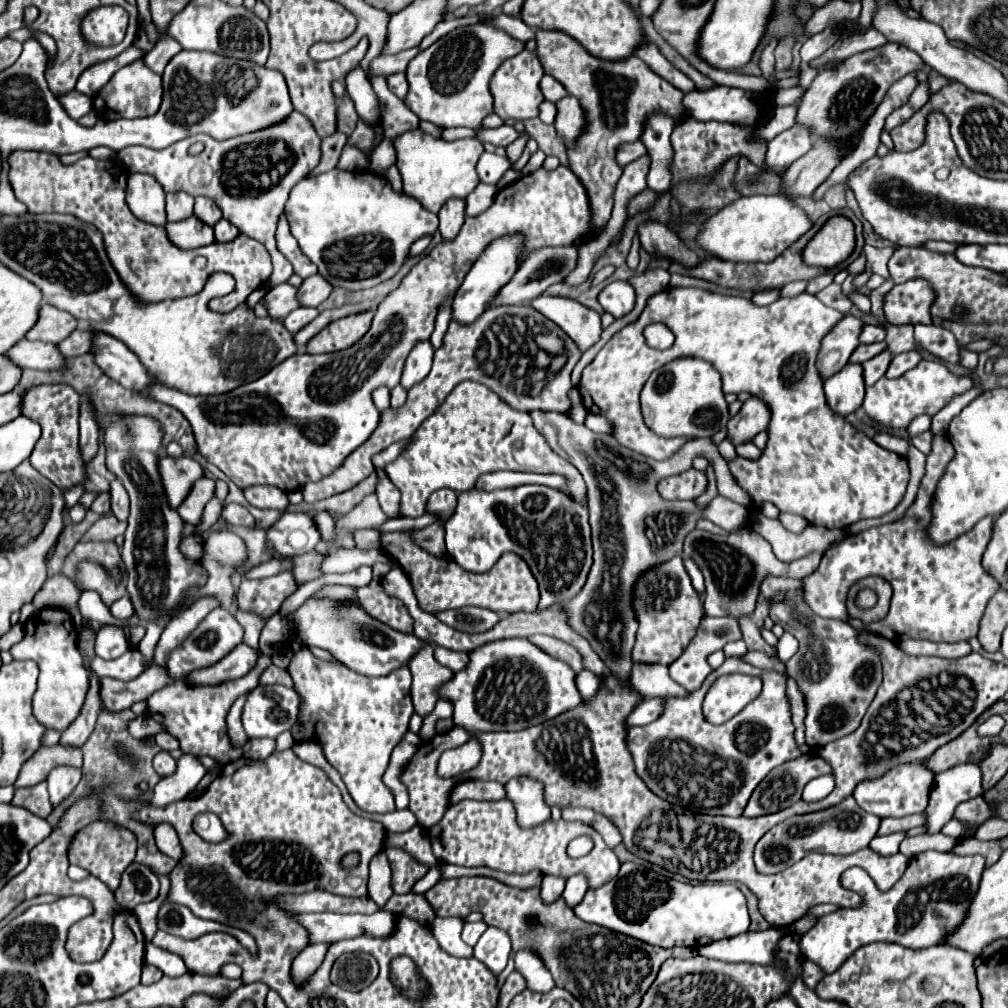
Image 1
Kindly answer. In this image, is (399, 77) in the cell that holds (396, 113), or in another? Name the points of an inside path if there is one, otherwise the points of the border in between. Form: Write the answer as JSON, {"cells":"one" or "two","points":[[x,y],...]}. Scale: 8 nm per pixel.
{"cells":"two","points":[[387,76],[386,82],[388,88],[398,98],[403,99]]}

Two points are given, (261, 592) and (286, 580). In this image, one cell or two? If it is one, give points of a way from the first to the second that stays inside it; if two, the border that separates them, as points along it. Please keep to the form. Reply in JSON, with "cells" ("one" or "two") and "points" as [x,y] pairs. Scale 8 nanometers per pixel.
{"cells":"one","points":[[262,591]]}

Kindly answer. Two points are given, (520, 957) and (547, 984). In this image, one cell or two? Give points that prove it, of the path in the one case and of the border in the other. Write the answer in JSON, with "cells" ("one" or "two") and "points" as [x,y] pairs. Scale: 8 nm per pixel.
{"cells":"one","points":[[532,973]]}

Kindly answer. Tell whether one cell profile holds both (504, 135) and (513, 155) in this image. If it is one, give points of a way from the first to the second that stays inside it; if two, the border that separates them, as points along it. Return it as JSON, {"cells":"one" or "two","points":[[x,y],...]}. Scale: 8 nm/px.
{"cells":"two","points":[[505,147],[512,144],[521,133]]}

